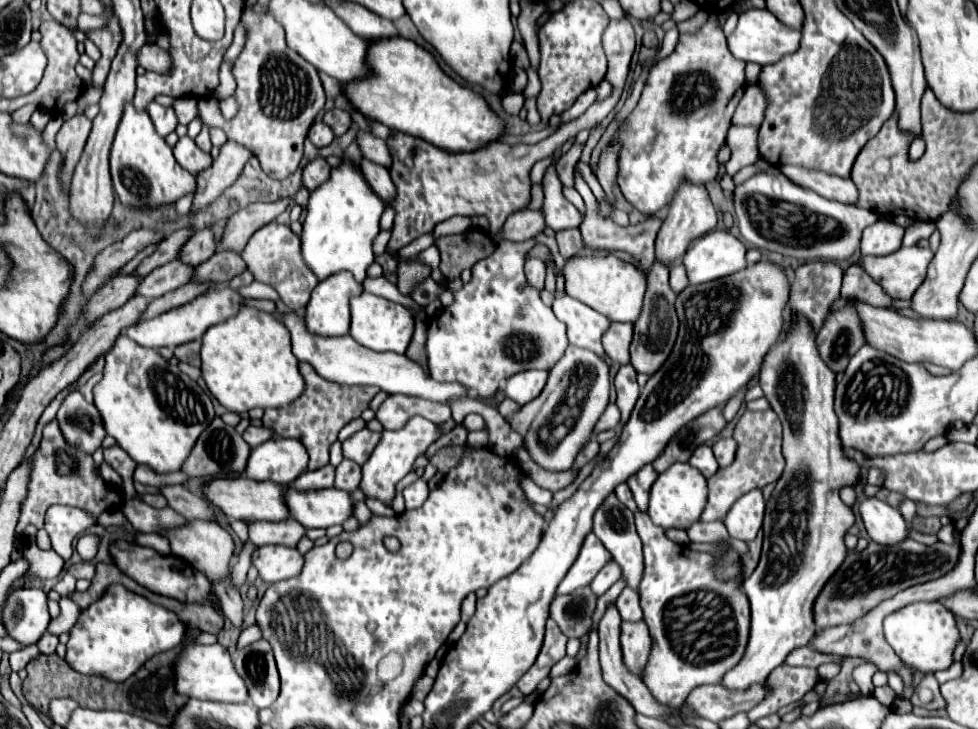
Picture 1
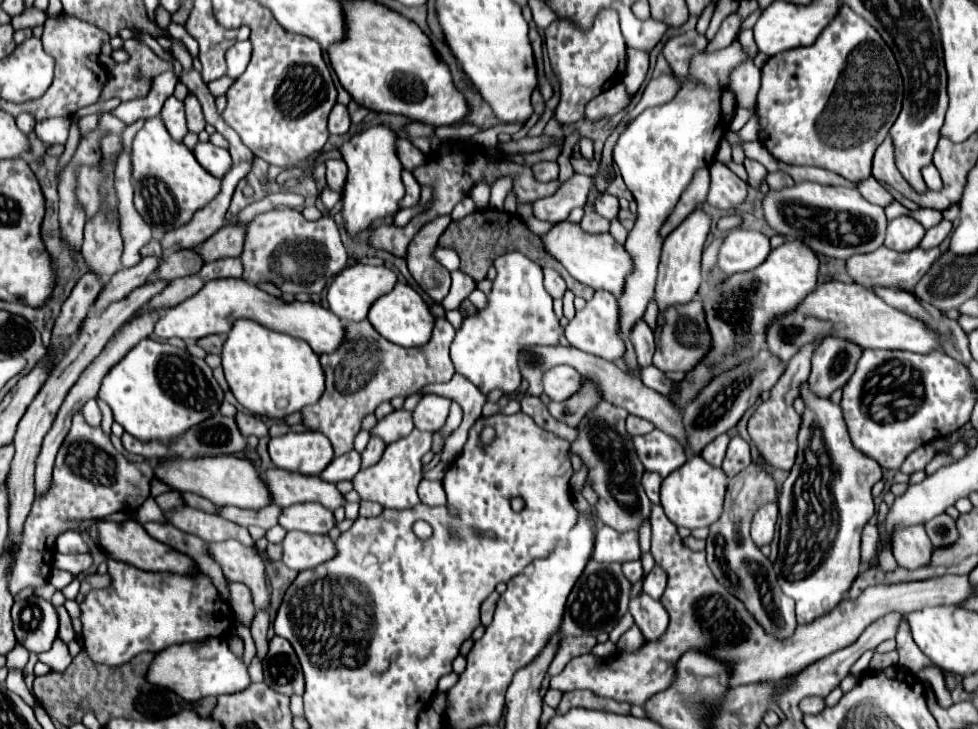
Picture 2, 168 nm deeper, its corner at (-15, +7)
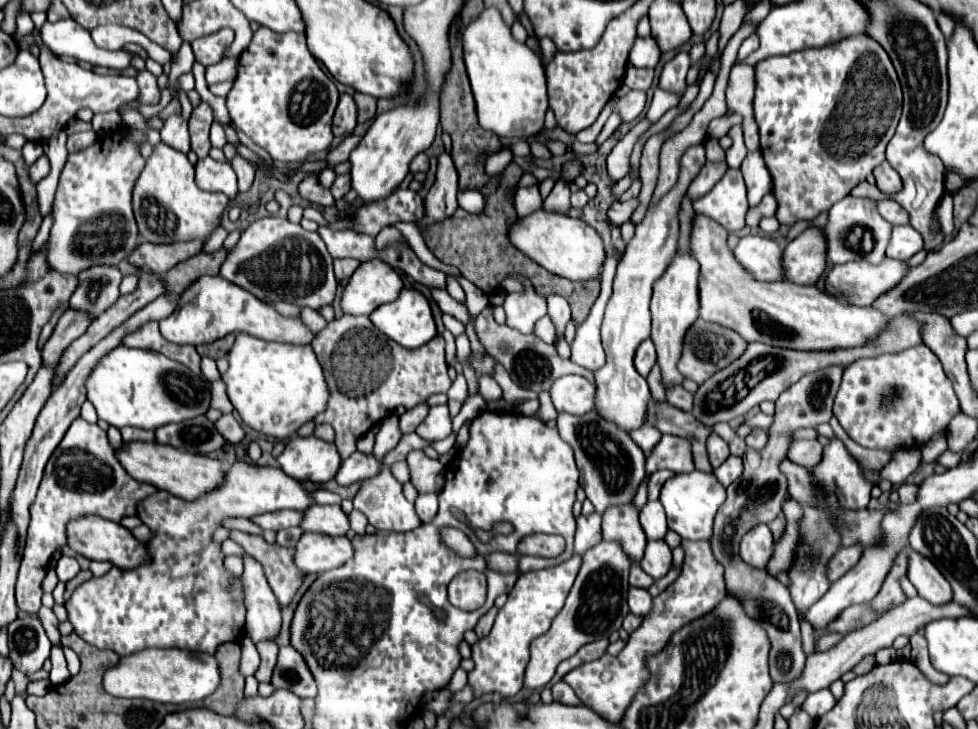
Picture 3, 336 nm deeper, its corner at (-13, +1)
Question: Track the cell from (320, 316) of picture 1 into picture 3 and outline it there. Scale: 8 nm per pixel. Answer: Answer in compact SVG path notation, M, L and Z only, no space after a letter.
M367 262L361 264L355 274L345 282L339 308L343 314L369 316L375 308L379 308L385 302L391 302L399 296L399 290L403 288L403 280L385 262Z

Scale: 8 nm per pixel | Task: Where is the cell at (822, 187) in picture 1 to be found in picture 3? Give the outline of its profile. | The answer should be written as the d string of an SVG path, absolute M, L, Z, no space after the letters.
M877 200L877 210L889 224L909 224L909 216L893 200Z

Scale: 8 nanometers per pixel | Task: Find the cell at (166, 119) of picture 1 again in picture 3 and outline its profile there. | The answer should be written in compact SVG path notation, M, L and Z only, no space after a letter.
M171 114L161 128L161 140L171 148L187 154L189 152L189 134L187 134L187 120L181 114Z

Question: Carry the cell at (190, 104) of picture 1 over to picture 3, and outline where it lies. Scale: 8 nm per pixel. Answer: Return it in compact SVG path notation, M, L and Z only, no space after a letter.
M199 102L199 106L193 108L189 118L189 134L191 134L191 150L203 158L207 156L211 142L209 142L209 126L213 122L211 106L205 102Z

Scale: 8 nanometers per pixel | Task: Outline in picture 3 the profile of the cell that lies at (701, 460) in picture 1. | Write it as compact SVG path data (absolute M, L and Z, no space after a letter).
M713 432L707 438L707 454L709 454L709 462L711 462L713 470L715 470L715 468L719 468L727 460L729 446L727 446L727 442L719 434Z

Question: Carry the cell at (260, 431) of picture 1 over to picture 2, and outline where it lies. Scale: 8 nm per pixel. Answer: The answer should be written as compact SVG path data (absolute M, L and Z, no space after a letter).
M237 412L235 422L239 422L239 432L243 432L245 438L251 436L251 434L261 438L261 436L267 436L267 432L269 432L267 426L257 416L253 416L249 412Z

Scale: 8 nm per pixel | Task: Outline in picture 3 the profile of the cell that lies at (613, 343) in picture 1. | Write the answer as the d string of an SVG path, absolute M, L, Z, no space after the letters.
M651 338L643 340L635 352L635 368L641 376L647 376L655 364L655 346Z

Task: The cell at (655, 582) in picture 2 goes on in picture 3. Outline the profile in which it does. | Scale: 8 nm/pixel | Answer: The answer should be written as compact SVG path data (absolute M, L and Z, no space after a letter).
M649 540L645 556L641 560L641 568L653 580L659 580L667 574L669 566L671 566L671 548L663 540Z

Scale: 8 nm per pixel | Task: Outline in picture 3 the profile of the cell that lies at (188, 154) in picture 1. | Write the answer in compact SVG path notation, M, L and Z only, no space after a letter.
M209 156L199 158L195 164L195 182L199 188L209 192L223 192L229 198L237 194L237 178L229 162L213 160Z

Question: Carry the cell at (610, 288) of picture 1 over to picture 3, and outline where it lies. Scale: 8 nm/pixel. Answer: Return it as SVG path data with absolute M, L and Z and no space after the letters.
M537 210L535 214L517 220L517 226L513 226L513 246L517 246L525 256L535 260L545 270L567 280L601 280L601 268L605 262L603 240L597 230L585 224L581 218L545 214L545 210Z

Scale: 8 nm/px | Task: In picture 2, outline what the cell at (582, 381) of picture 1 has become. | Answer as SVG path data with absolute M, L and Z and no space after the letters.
M583 380L581 392L577 392L573 398L569 398L565 402L551 402L549 412L551 412L553 418L557 418L557 420L575 428L581 422L581 418L589 410L593 410L599 402L601 402L601 396L599 396L597 388L591 382Z

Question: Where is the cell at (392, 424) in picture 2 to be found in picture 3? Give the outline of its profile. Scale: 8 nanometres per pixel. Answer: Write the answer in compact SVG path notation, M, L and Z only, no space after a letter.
M423 402L421 406L415 406L413 410L407 410L401 418L399 418L399 430L401 434L409 434L409 432L415 432L415 428L423 422L425 414L429 412L427 404Z

